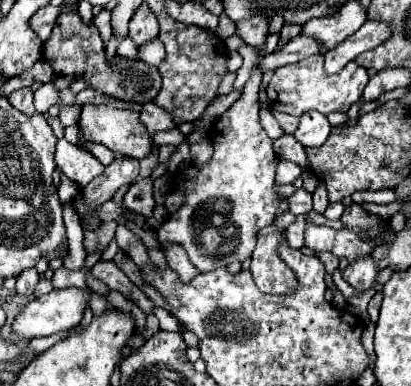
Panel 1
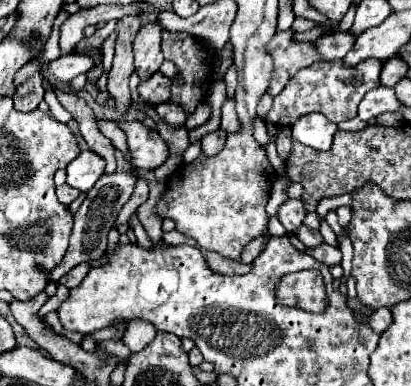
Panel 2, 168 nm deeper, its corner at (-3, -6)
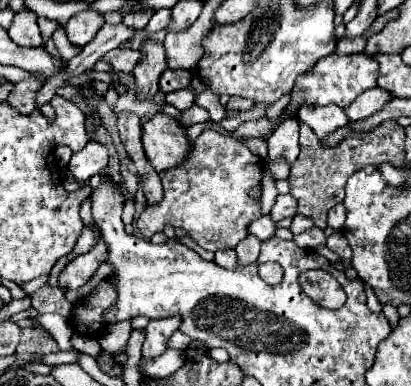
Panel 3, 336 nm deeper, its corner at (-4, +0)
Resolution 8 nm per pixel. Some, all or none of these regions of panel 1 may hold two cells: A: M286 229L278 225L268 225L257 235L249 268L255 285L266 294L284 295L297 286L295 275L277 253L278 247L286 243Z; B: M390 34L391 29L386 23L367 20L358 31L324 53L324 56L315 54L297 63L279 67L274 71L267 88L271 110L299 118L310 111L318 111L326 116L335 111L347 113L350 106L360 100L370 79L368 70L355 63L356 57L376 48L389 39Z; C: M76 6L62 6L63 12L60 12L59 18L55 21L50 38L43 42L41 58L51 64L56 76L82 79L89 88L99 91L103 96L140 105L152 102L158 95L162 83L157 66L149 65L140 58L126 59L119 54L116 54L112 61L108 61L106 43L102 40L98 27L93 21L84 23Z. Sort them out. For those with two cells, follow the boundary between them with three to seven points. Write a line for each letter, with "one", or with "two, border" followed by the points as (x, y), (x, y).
A: one
B: two, border (324, 56), (323, 70), (328, 74), (337, 73), (350, 60), (354, 60)
C: one

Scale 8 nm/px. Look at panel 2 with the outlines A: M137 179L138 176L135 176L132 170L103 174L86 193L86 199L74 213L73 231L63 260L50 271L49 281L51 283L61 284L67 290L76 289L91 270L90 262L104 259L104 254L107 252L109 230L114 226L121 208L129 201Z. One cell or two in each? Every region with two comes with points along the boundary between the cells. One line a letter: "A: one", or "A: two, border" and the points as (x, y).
A: two, border (89, 262), (86, 261), (75, 265), (59, 280), (60, 283)

